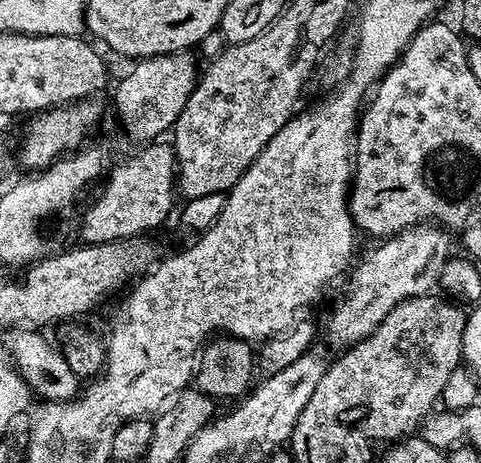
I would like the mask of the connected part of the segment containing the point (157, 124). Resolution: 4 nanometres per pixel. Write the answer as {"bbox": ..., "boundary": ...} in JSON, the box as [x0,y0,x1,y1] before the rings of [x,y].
{"bbox":[113,51,199,143],"boundary":[[[189,51],[168,53],[162,57],[142,57],[136,63],[130,64],[133,66],[130,67],[129,74],[118,83],[117,90],[113,93],[113,101],[117,104],[117,117],[131,140],[137,141],[136,143],[152,143],[172,130],[187,99],[193,94],[193,89],[197,85],[199,65],[197,69],[196,63],[193,62],[193,55]]]}

